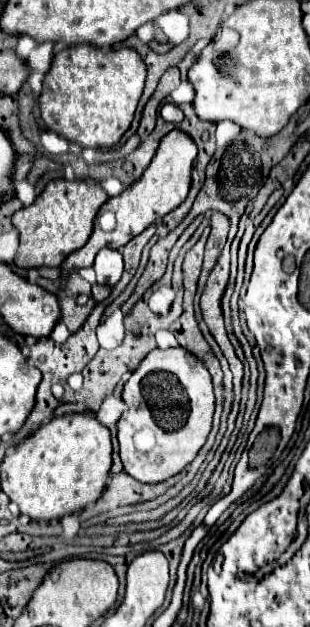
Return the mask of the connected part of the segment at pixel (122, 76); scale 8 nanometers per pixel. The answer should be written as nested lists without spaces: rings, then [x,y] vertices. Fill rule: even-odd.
[[[73,45],[55,55],[51,69],[43,79],[43,91],[39,95],[39,117],[45,129],[61,135],[67,141],[73,141],[81,147],[107,149],[119,143],[123,133],[129,129],[135,107],[143,93],[143,85],[145,85],[145,63],[141,61],[137,51],[123,47],[117,51],[103,53],[103,49],[97,47],[93,49],[93,45]]]

